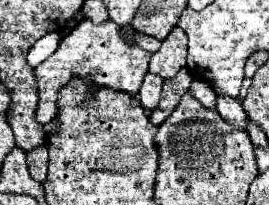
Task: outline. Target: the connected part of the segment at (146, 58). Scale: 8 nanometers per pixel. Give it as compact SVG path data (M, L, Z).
M88 19L80 21L58 45L56 53L42 61L34 73L40 89L40 101L38 101L38 111L36 119L40 123L50 123L56 115L56 93L58 87L66 85L72 77L88 77L96 87L110 87L116 91L126 91L130 95L136 95L144 75L148 73L148 63L150 63L152 53L140 49L134 43L128 43L126 37L122 35L122 29L114 25L114 21L104 21L100 25L90 23Z

